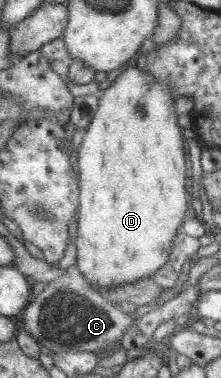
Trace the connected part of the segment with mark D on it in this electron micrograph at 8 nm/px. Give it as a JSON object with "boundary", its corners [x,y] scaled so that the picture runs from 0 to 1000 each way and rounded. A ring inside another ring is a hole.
{"boundary":[[[615,175],[579,177],[548,198],[511,201],[516,212],[502,228],[466,235],[443,249],[443,278],[421,312],[403,320],[385,352],[353,384],[348,418],[348,463],[357,484],[357,542],[344,569],[344,616],[335,646],[344,653],[335,704],[362,725],[398,743],[398,751],[421,765],[443,759],[516,759],[516,754],[552,754],[552,749],[593,749],[624,738],[674,735],[733,701],[747,701],[760,688],[760,675],[774,664],[778,638],[792,619],[810,611],[824,595],[833,571],[846,569],[846,505],[837,505],[851,484],[855,434],[846,429],[842,376],[810,331],[801,331],[801,307],[783,291],[783,267],[792,259],[774,254],[774,222],[756,217],[701,217],[701,206],[683,196],[638,185]]]}

